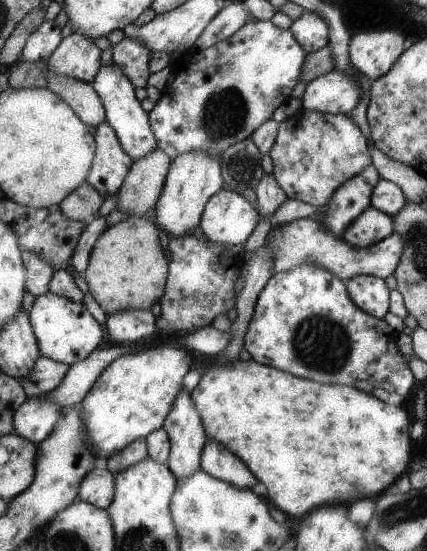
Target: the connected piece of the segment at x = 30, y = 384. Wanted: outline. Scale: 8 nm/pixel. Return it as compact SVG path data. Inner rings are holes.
M42 356L36 361L36 367L32 369L32 373L21 383L29 396L41 396L62 385L69 371L69 365Z

